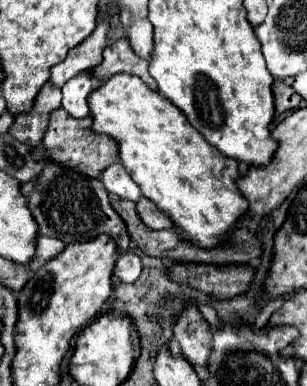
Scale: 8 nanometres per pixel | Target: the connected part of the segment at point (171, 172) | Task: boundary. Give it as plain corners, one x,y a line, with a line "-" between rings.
117,73
109,77
105,85
91,93
89,109
93,115
93,131
111,135
119,143
121,165
141,187
141,193
151,199
159,209
163,209
163,213
173,221
173,227
185,241
191,241
201,249
211,249
227,243
225,237
249,209
247,199
237,187
237,181
241,179
237,161
223,157
219,149
209,145
203,135
191,127
187,117
169,99
149,89
135,75

